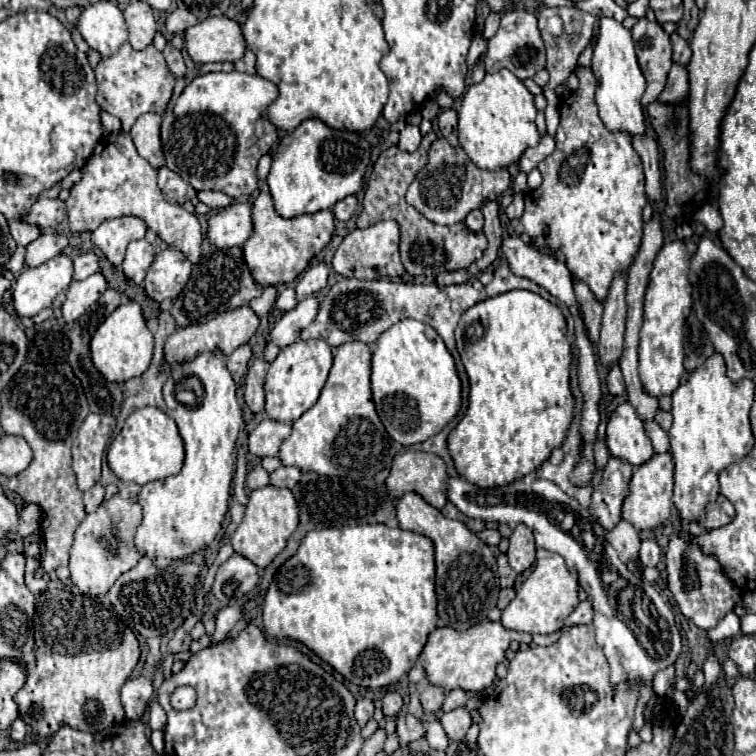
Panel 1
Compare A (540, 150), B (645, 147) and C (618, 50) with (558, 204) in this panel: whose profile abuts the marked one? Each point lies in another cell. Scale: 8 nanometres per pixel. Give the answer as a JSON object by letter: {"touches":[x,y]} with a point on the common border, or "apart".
{"A":{"touches":[549,154]},"B":{"touches":[642,167]},"C":{"touches":[598,110]}}

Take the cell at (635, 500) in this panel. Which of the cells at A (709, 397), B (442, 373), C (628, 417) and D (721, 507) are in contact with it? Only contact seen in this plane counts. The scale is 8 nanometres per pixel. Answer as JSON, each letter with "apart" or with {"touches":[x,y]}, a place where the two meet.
{"A":{"touches":[672,479]},"B":"apart","C":{"touches":[645,461]},"D":"apart"}

